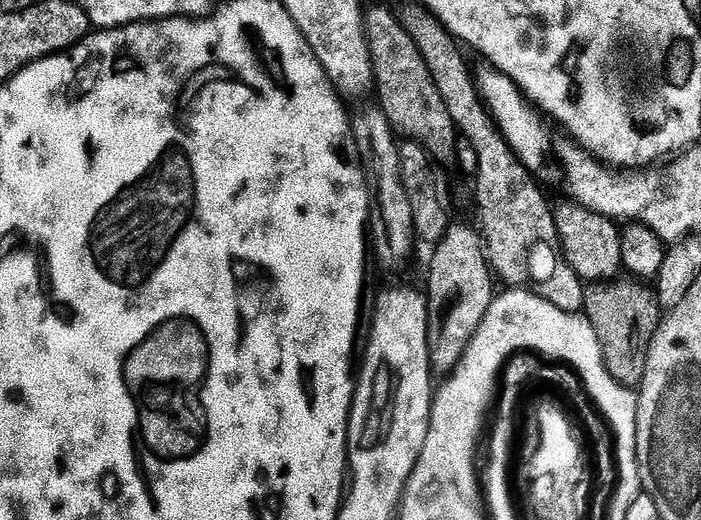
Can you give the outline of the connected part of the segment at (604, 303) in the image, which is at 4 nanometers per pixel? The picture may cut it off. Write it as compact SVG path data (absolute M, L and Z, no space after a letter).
M639 283L622 284L616 290L589 291L584 297L586 319L592 324L604 351L608 373L623 386L639 386L646 372L647 352L662 319L660 304Z

